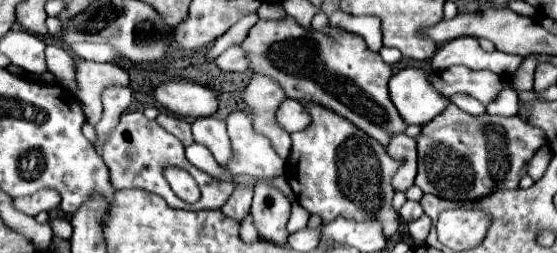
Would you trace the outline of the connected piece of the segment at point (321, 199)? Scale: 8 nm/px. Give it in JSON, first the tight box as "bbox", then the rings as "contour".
{"bbox":[286,105,400,237],"contour":[[[310,105],[308,113],[312,115],[312,123],[304,131],[290,135],[292,151],[286,163],[288,181],[296,181],[290,183],[290,187],[298,203],[308,213],[320,215],[324,223],[338,215],[356,221],[376,219],[382,223],[386,237],[396,233],[400,219],[392,211],[394,189],[390,185],[390,177],[398,169],[396,161],[384,153],[376,139],[368,137],[340,115],[318,105]]]}

